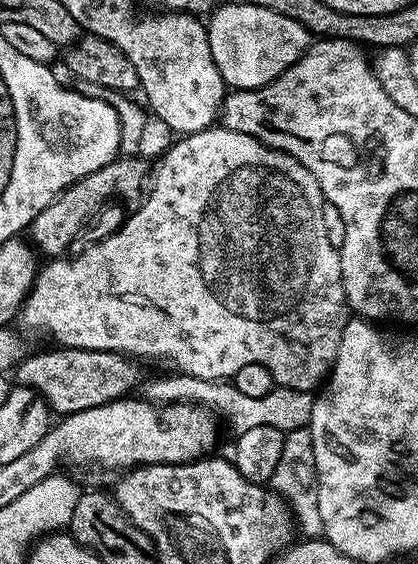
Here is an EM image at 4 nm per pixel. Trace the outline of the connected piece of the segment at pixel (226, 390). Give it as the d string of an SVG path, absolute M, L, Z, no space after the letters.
M172 373L167 379L153 379L144 384L144 398L158 404L166 403L200 403L212 409L222 420L229 419L234 432L240 433L247 429L255 429L255 425L271 425L283 432L308 428L314 396L307 391L296 391L290 387L274 386L267 397L243 397L232 382L200 379L180 373Z

